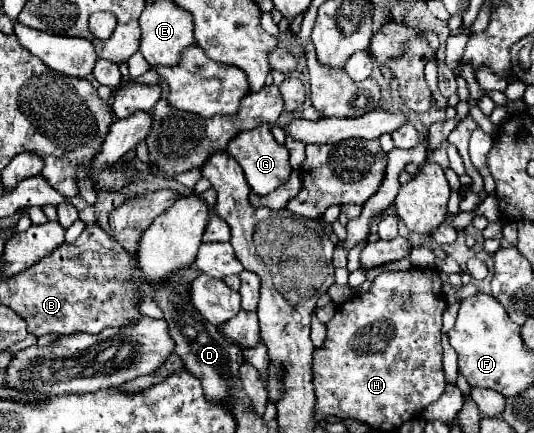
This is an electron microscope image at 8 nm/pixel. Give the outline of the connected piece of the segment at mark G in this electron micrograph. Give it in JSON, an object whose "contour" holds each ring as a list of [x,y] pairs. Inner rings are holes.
{"contour":[[[260,123],[256,129],[250,129],[250,131],[240,131],[240,135],[236,135],[228,143],[226,151],[244,169],[248,185],[258,195],[276,191],[292,173],[292,169],[288,167],[288,149],[274,139],[274,135],[270,133],[270,127],[266,123]]]}

